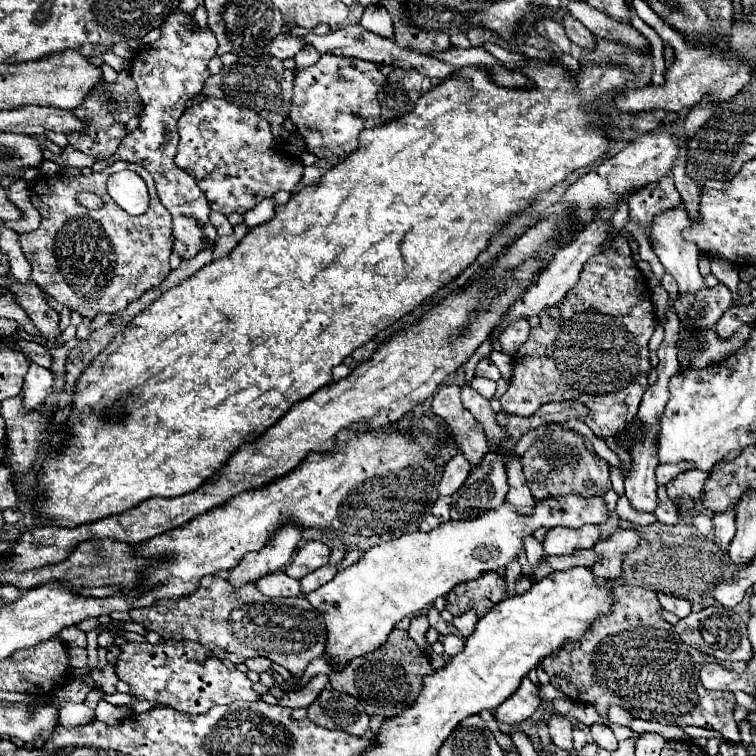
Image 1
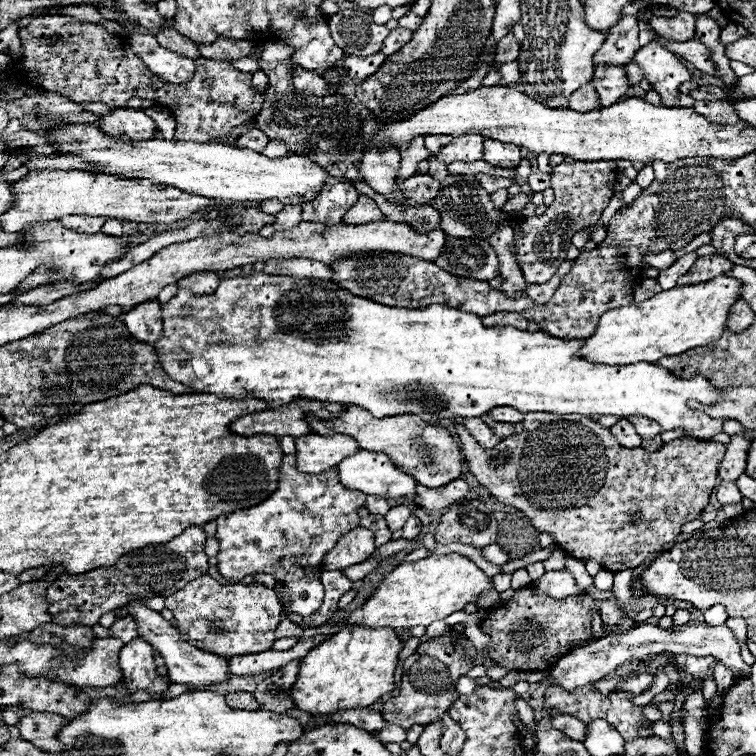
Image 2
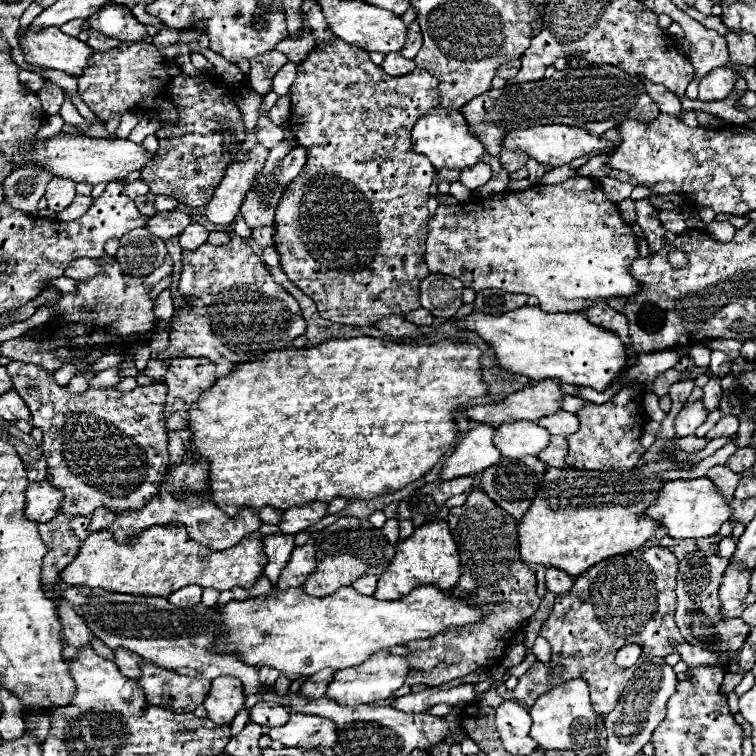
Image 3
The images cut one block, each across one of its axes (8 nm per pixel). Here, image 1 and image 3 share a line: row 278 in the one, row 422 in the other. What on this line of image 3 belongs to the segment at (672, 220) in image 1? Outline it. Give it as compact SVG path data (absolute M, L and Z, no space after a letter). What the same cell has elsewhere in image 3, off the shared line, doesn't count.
M702 400L700 402L694 402L694 404L688 404L680 410L680 414L676 416L676 422L674 422L674 428L676 428L676 436L690 436L694 434L694 430L706 422L706 416L708 416L708 410L704 408Z

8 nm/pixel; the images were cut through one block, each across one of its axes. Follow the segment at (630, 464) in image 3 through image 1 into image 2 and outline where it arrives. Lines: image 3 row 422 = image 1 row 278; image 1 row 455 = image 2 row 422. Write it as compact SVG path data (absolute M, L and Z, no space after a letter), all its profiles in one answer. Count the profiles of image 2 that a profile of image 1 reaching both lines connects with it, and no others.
M628 420L616 422L616 424L610 428L610 432L616 436L616 440L620 442L620 446L624 446L624 448L638 448L640 442L642 442L640 434L636 434L634 426L632 426Z

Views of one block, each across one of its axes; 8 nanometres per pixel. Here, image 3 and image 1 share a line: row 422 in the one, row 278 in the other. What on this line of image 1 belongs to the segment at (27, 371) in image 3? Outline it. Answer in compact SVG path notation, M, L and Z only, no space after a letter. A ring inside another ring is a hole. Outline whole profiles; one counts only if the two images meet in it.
M116 162L104 172L84 176L84 184L70 182L62 176L42 178L32 186L30 200L42 216L42 226L30 234L20 234L20 246L32 266L32 280L60 304L84 318L98 314L116 314L144 292L160 286L170 272L168 258L172 252L172 220L160 204L156 184L148 170L130 162ZM120 170L132 170L148 186L150 206L142 216L124 212L106 192L106 180ZM94 192L104 200L104 208L86 210L76 204L76 194Z

